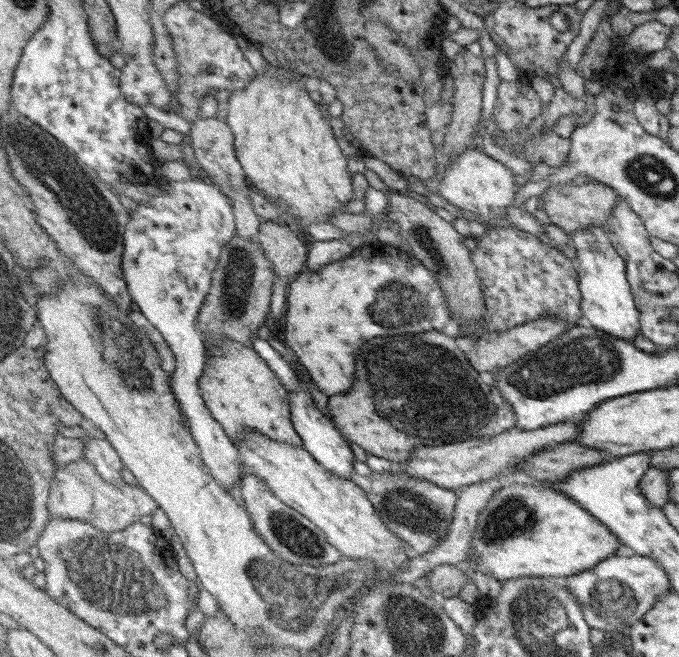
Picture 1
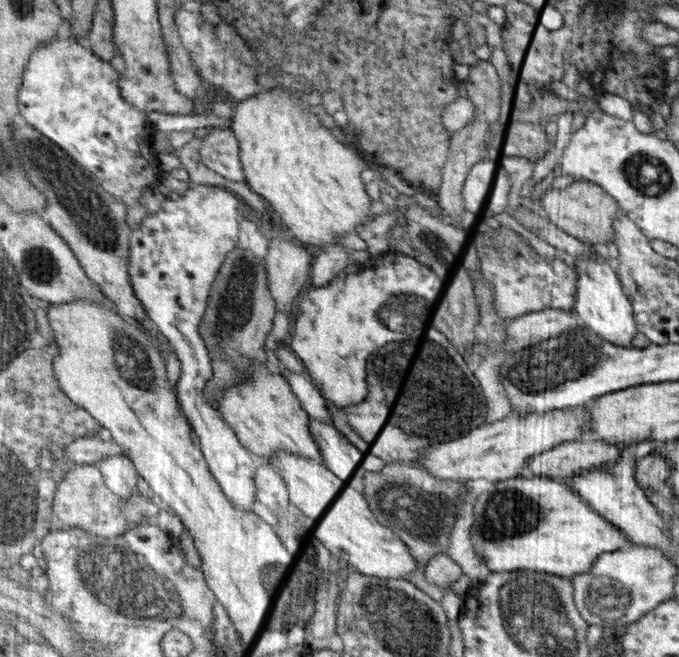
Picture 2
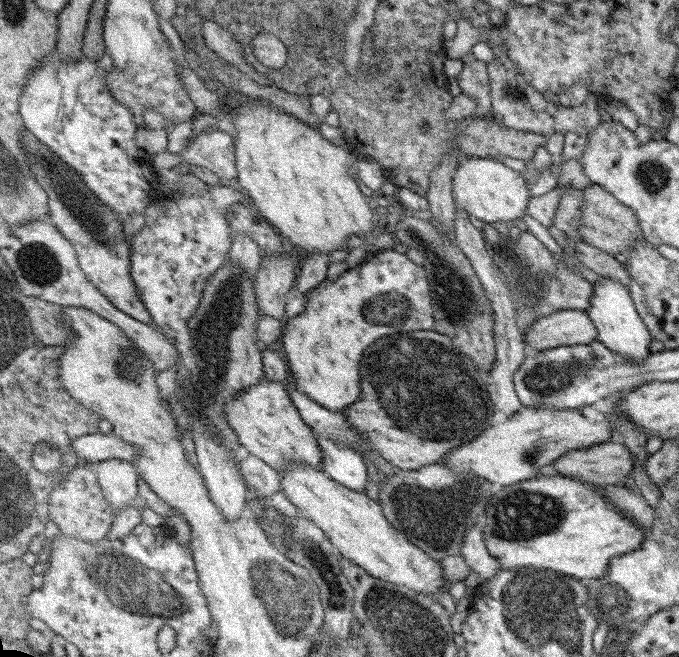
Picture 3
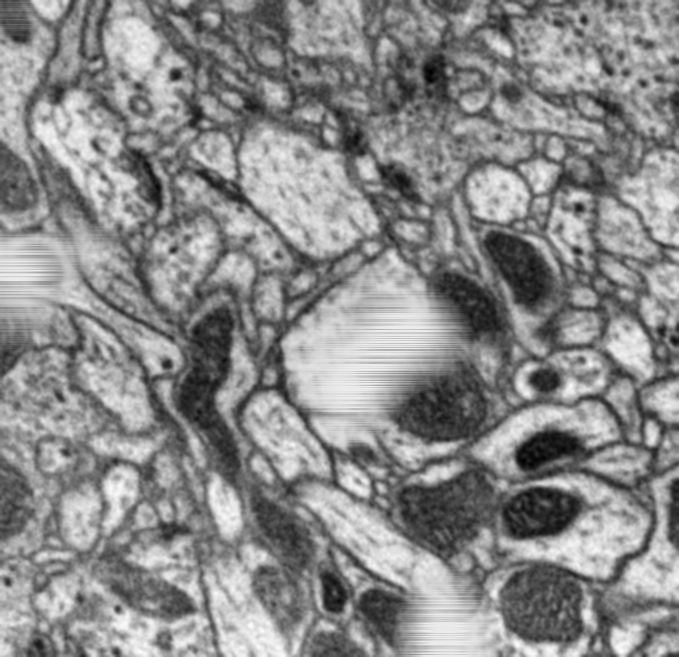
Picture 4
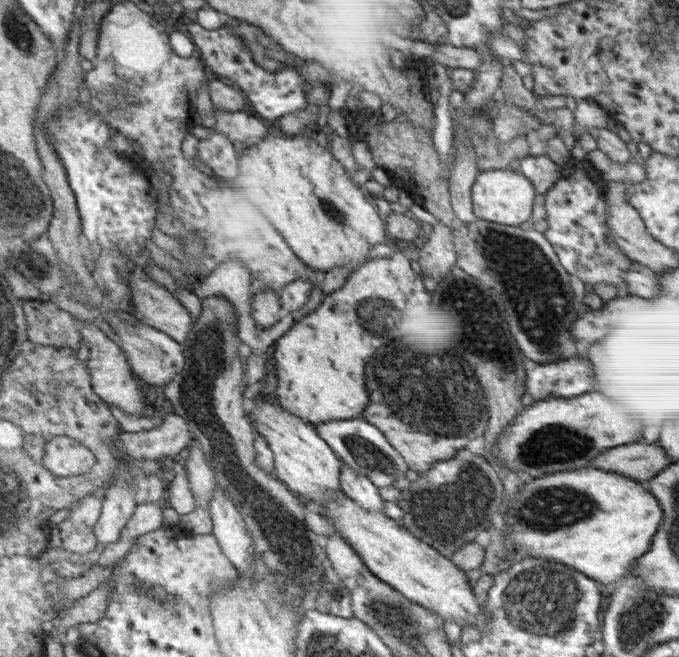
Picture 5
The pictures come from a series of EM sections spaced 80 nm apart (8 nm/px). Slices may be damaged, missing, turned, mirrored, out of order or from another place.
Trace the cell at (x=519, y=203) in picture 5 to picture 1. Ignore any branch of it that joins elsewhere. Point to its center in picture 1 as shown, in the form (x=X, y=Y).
(x=475, y=182)

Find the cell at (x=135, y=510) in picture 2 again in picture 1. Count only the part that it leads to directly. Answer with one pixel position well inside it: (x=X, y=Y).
(x=80, y=493)

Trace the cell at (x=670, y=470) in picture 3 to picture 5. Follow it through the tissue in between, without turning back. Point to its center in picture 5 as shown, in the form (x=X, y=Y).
(x=678, y=437)

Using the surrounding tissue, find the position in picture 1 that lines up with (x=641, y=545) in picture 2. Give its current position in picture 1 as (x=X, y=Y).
(x=646, y=547)

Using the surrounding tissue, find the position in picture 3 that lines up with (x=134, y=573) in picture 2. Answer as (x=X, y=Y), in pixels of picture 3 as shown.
(x=127, y=570)

